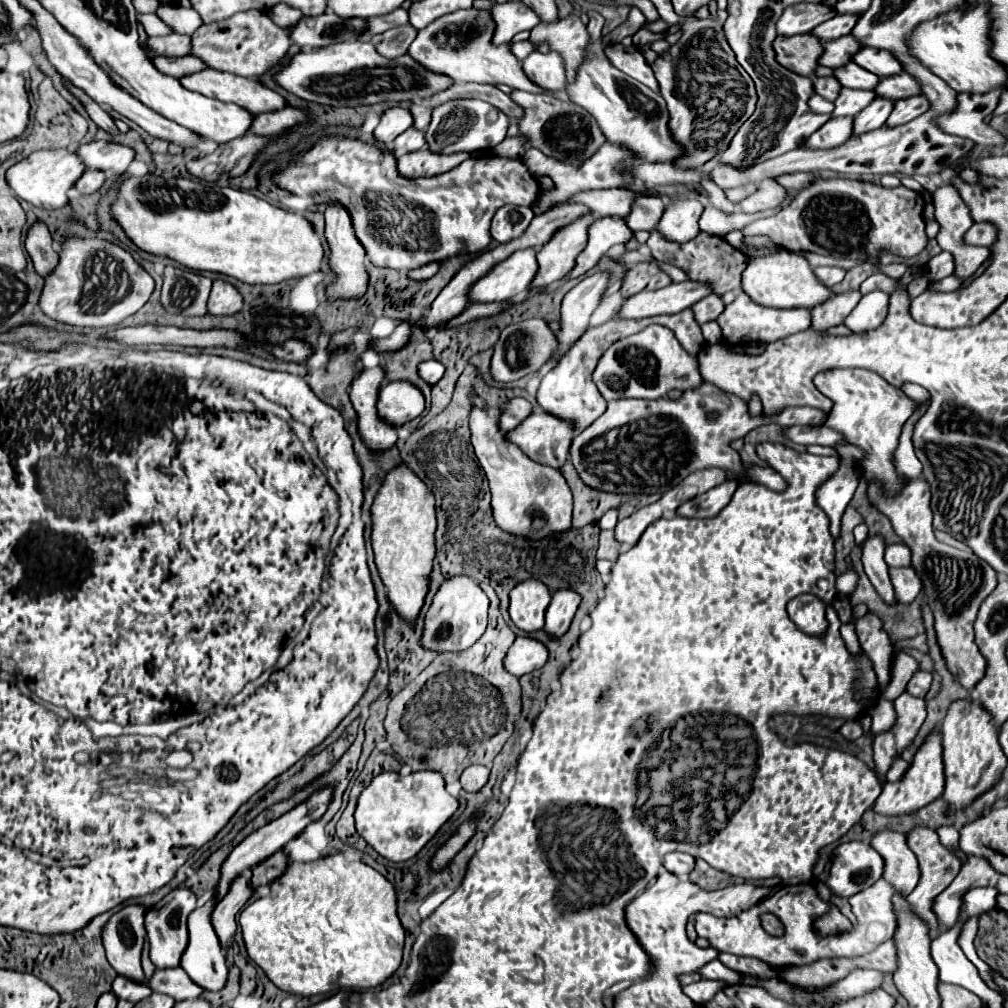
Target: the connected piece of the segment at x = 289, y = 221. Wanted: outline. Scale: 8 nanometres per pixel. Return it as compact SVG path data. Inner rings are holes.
M147 174L143 178L127 178L119 184L119 194L115 198L115 202L111 204L111 216L113 220L123 228L123 232L127 234L127 238L141 250L153 254L153 256L163 256L163 258L169 258L185 268L189 268L191 272L215 272L215 274L223 274L223 276L231 276L231 278L237 278L245 284L279 284L281 280L293 280L293 278L301 278L301 276L307 276L307 274L313 274L313 272L319 272L319 262L323 260L323 246L311 226L311 222L307 222L305 216L301 214L295 214L295 212L285 212L261 198L255 198L253 194L247 194L247 192L241 192L241 190L233 190L229 186L217 186L217 184L209 184L209 182L199 182L199 180L189 180L189 178L163 178L159 174Z

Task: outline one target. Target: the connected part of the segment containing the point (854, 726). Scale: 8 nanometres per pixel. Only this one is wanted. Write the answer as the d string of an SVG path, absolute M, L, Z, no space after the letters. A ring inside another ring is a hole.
M853 720L853 722L845 722L845 724L841 726L841 734L843 734L847 740L855 740L855 738L863 736L863 730L861 730L861 724Z

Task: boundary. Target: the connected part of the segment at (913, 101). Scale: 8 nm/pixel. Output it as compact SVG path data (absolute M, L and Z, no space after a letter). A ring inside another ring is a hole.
M921 94L921 96L911 96L911 98L903 98L903 100L895 100L895 108L887 120L889 126L897 126L897 124L905 124L917 116L921 116L925 110L929 108L929 100Z

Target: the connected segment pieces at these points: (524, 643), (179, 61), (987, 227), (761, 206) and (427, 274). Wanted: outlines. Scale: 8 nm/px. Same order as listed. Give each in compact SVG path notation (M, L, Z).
M521 636L509 648L503 660L503 668L509 674L521 678L523 674L529 674L541 668L545 662L547 662L547 648L529 636Z
M153 56L151 62L155 64L155 68L163 74L181 78L189 72L199 72L205 70L205 66L201 64L201 60L193 60L191 56Z
M975 222L967 234L965 234L967 244L973 246L987 246L991 248L997 242L997 226L991 222Z
M765 178L763 182L759 182L757 192L747 196L741 202L741 210L749 212L749 214L775 210L785 198L787 198L787 190L775 178Z
M427 264L427 266L421 266L421 268L417 268L417 270L411 270L407 276L409 276L411 280L427 280L427 278L431 278L437 270L439 270L439 264Z

